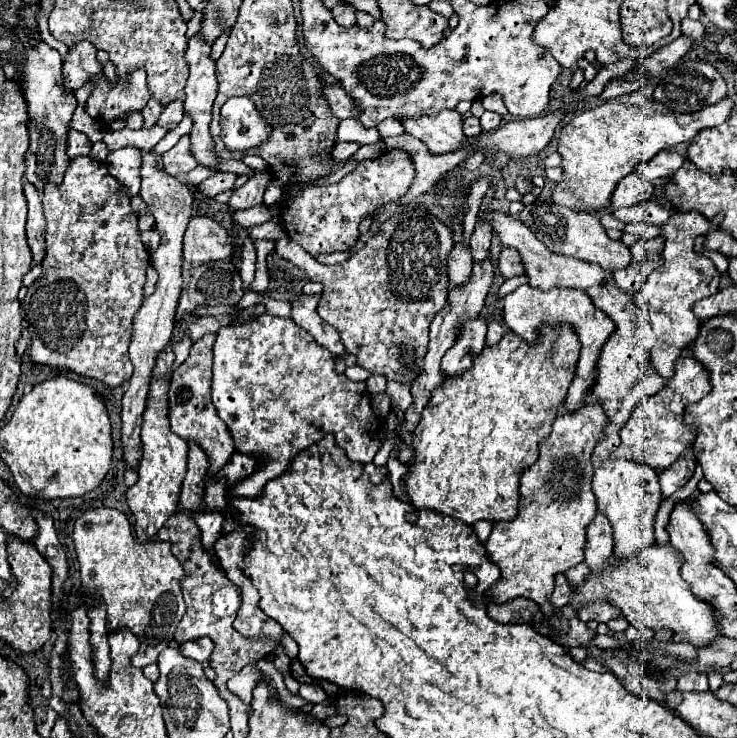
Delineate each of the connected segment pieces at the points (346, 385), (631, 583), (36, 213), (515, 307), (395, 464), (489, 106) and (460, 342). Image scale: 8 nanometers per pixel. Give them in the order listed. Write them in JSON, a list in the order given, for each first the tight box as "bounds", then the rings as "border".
[{"bounds":[212,315,380,499],"border":[[[260,315],[246,323],[222,327],[214,345],[214,377],[212,377],[212,401],[220,419],[228,425],[228,431],[236,443],[236,451],[252,453],[258,457],[258,471],[246,477],[232,495],[254,499],[262,493],[262,487],[286,471],[290,459],[320,441],[324,435],[336,435],[336,443],[346,451],[350,461],[370,463],[380,449],[380,417],[372,409],[366,383],[354,383],[346,375],[334,371],[334,355],[320,347],[312,335],[298,327],[292,319]]]},{"bounds":[570,543,720,647],"border":[[[658,543],[648,545],[628,559],[618,559],[616,555],[610,555],[602,573],[590,571],[590,575],[586,575],[570,605],[574,607],[574,611],[578,611],[592,601],[606,601],[640,629],[646,627],[652,631],[686,631],[694,647],[706,647],[706,643],[714,641],[720,635],[712,615],[714,609],[696,599],[696,595],[690,591],[690,585],[680,577],[682,563],[684,557],[672,545]]]},{"bounds":[24,183,44,265],"border":[[[24,183],[24,195],[28,201],[28,223],[26,223],[26,239],[32,249],[32,261],[36,265],[44,259],[44,213],[42,213],[42,197],[34,189],[34,185]]]},{"bounds":[504,285,616,387],"border":[[[520,285],[516,291],[512,291],[504,297],[504,321],[528,345],[536,343],[540,327],[544,327],[544,325],[550,325],[550,327],[570,325],[570,327],[574,327],[574,331],[582,343],[582,353],[580,353],[580,361],[578,361],[578,365],[582,365],[582,367],[578,367],[578,371],[584,371],[584,379],[586,379],[588,387],[592,387],[594,379],[596,379],[596,363],[600,357],[600,349],[616,329],[614,323],[608,319],[608,315],[600,313],[590,303],[590,299],[586,297],[584,291],[568,289],[568,287],[540,291],[540,289],[534,289],[530,285]]]},{"bounds":[386,451,410,501],"border":[[[392,451],[392,455],[390,455],[386,467],[388,467],[388,471],[390,471],[390,481],[392,481],[394,495],[398,495],[402,501],[410,501],[410,499],[406,499],[406,493],[402,493],[402,477],[406,475],[408,465],[406,465],[406,463],[400,463],[400,461],[396,459],[396,453]]]},{"bounds":[482,93,508,115],"border":[[[492,93],[492,95],[486,95],[482,97],[482,107],[486,111],[492,111],[492,113],[498,113],[498,115],[508,115],[508,109],[502,101],[502,97],[498,93]]]},{"bounds":[442,319,486,375],"border":[[[472,319],[464,321],[460,325],[456,343],[448,349],[448,353],[442,357],[442,369],[450,375],[458,375],[466,371],[476,355],[484,349],[484,337],[486,337],[486,321],[484,319]]]}]

